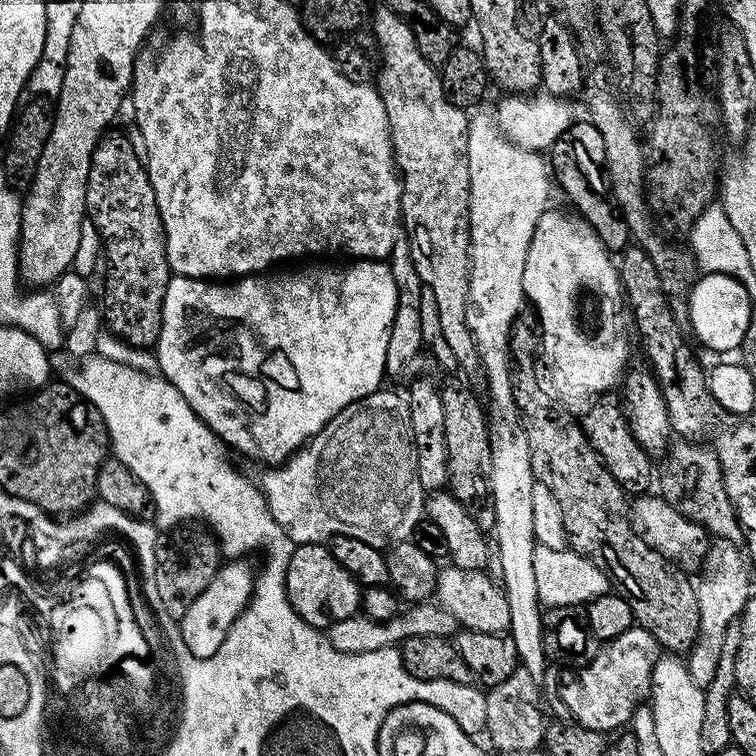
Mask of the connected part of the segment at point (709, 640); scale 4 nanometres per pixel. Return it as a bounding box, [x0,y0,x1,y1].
[686,539,750,688]

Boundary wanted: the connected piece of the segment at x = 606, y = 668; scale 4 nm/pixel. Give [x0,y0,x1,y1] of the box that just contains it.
[560,626,662,734]

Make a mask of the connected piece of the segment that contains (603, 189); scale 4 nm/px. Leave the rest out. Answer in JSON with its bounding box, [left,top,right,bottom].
[550,119,630,254]

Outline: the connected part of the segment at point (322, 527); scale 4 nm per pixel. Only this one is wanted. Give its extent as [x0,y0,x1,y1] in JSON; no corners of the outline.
[258,390,426,550]

